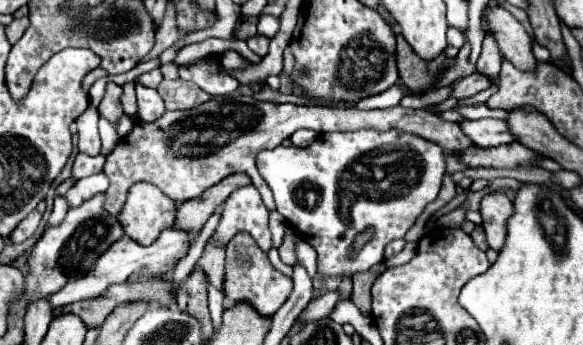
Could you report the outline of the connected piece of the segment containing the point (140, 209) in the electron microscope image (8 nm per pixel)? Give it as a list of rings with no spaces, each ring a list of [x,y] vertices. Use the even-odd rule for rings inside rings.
[[[138,182],[130,188],[128,200],[118,216],[124,232],[138,244],[146,246],[158,238],[158,232],[176,218],[178,202],[166,198],[158,188]]]

